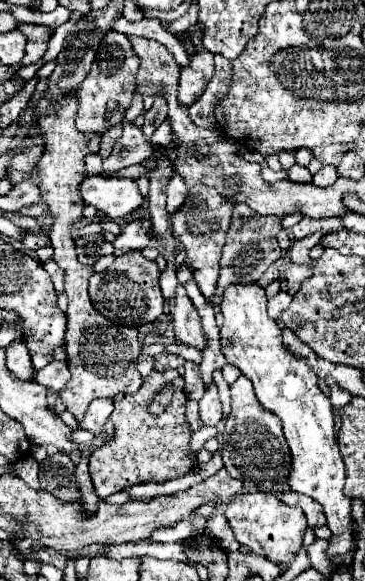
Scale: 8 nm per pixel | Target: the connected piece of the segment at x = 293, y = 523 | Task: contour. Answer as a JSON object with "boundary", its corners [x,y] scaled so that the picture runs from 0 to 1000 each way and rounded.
{"boundary":[[[721,845],[671,849],[660,855],[644,855],[622,869],[616,890],[644,917],[644,928],[660,938],[671,938],[693,952],[710,952],[726,962],[737,962],[748,969],[770,969],[770,972],[786,972],[808,962],[808,952],[825,941],[830,917],[841,910],[836,883],[825,883],[825,876],[792,873],[792,869],[770,866],[753,852],[721,849]]]}

